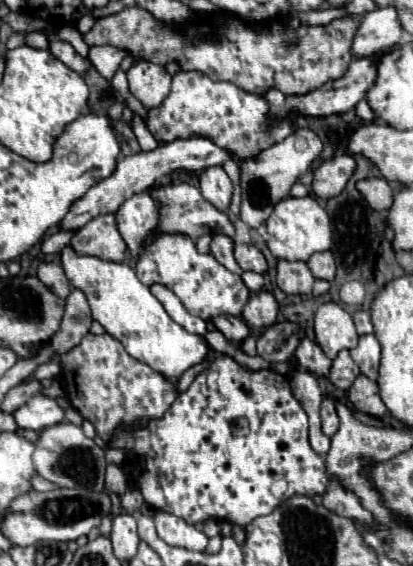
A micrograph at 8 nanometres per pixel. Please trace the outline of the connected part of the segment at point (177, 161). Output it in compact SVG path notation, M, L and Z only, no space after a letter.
M186 138L186 140L166 142L166 144L160 144L152 152L138 152L138 154L126 156L118 162L112 178L98 182L96 186L92 186L92 190L88 190L88 194L84 194L84 198L80 202L72 204L72 210L66 214L66 218L60 222L60 226L64 230L78 230L86 222L96 218L98 214L116 212L122 202L132 198L134 194L146 192L154 184L154 180L158 180L160 176L166 176L174 170L176 172L178 170L206 170L212 166L222 166L228 158L230 158L230 154L226 150L218 148L214 142L210 142L206 138Z

